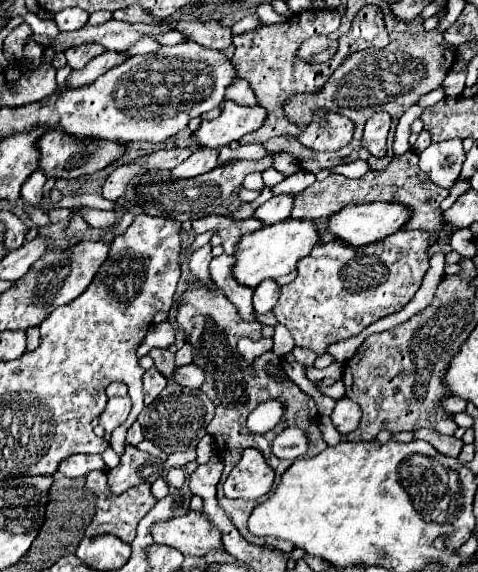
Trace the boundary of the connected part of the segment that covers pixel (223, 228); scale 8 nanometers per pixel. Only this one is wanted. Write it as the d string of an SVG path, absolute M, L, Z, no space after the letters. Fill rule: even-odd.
M209 215L205 219L193 221L193 231L195 233L205 233L205 231L215 229L219 233L219 237L223 239L225 253L229 253L229 255L233 255L237 251L237 243L241 241L241 235L253 233L253 231L257 231L261 227L263 227L263 223L259 219L233 221L233 219L227 219L223 215Z

